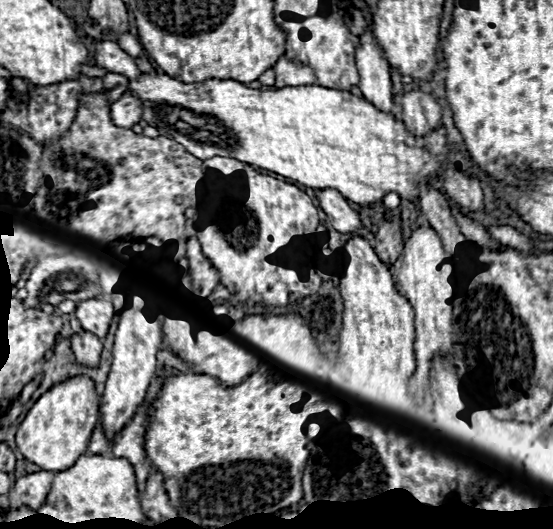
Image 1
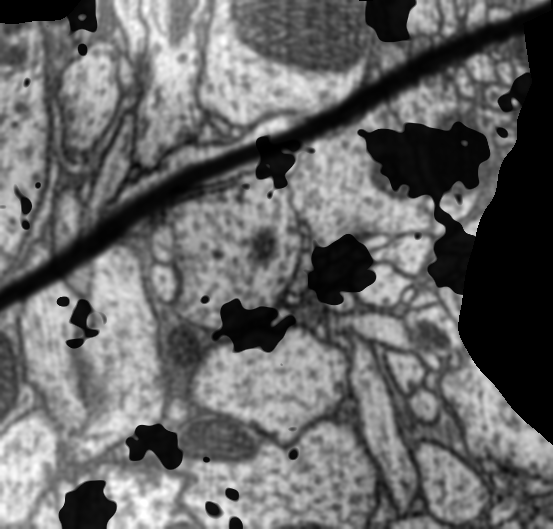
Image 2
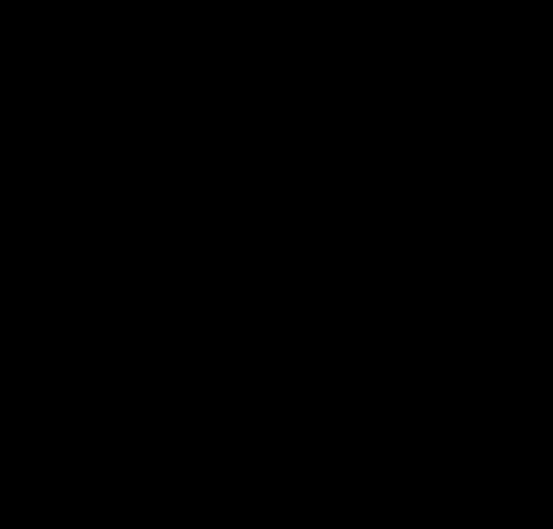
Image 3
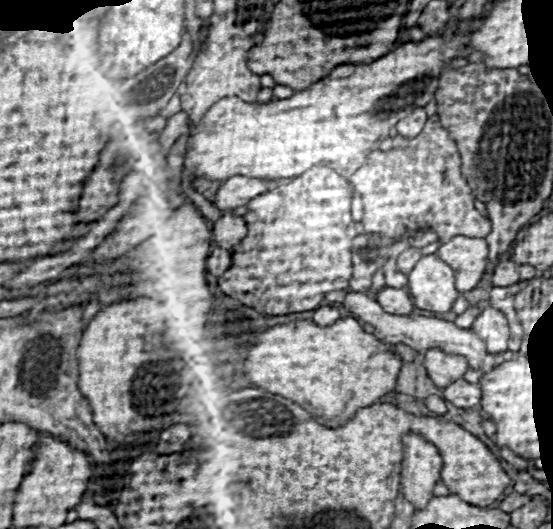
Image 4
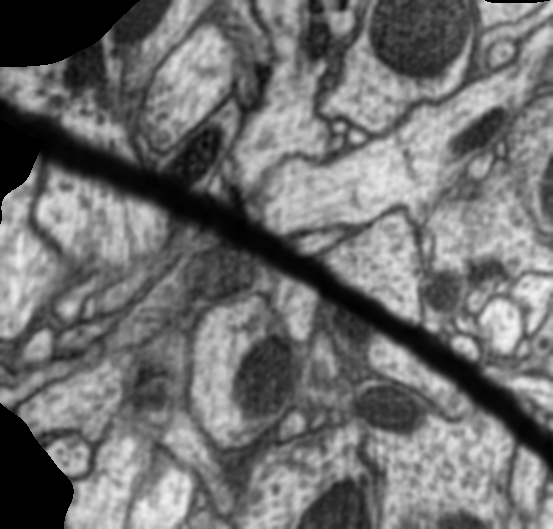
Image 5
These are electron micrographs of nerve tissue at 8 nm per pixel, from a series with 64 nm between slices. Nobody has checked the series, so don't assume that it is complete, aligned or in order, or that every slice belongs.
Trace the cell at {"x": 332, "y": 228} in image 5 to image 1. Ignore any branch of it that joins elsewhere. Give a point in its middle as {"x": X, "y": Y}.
{"x": 342, "y": 218}

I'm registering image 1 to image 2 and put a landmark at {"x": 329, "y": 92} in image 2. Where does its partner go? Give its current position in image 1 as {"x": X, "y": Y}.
{"x": 173, "y": 58}

